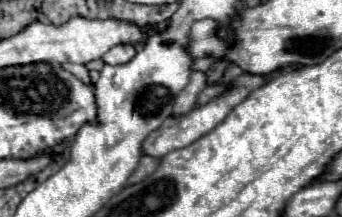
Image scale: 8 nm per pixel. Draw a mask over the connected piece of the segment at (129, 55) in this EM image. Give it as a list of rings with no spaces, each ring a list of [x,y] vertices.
[[[120,44],[120,46],[110,48],[110,50],[102,56],[102,60],[104,60],[106,64],[118,66],[118,64],[126,64],[126,62],[130,62],[130,60],[134,58],[134,54],[136,54],[134,46],[124,46],[124,44]]]

